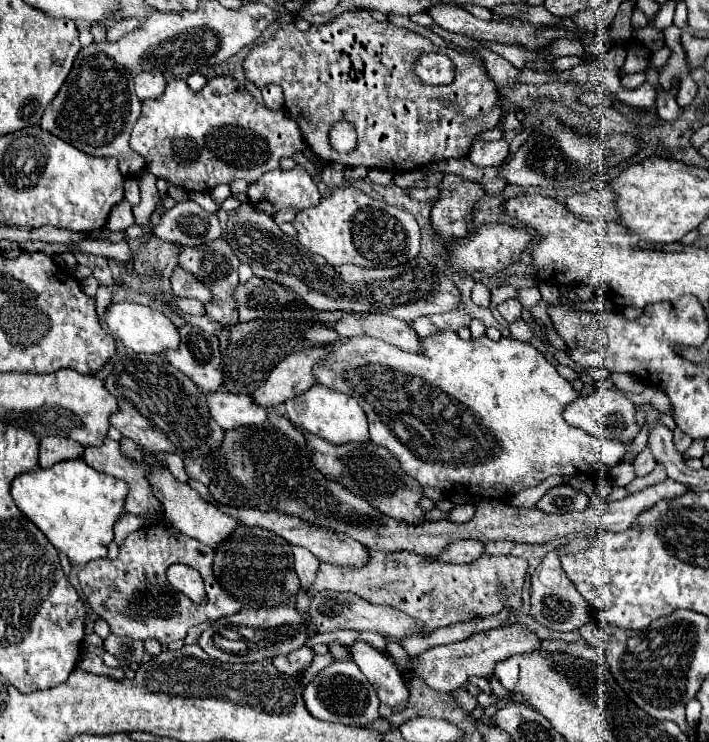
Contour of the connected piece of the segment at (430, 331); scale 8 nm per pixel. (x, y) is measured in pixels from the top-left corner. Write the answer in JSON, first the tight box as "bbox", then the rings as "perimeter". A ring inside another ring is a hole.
{"bbox":[411,317,441,337],"perimeter":[[[421,317],[421,319],[415,319],[411,323],[411,327],[421,335],[421,337],[429,337],[429,335],[435,335],[437,331],[441,331],[437,325],[433,325],[427,317]]]}

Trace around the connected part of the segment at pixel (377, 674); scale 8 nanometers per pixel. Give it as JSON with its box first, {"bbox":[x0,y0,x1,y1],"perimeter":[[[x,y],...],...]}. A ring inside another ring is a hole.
{"bbox":[351,641,409,707],"perimeter":[[[355,641],[351,645],[353,661],[363,671],[367,681],[375,687],[381,705],[385,707],[399,707],[405,705],[409,699],[409,689],[401,671],[375,647],[367,645],[365,641]]]}

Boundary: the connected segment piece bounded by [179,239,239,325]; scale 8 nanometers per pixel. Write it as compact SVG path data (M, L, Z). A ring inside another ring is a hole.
M217 239L213 243L205 243L205 245L199 245L199 247L183 247L181 255L179 255L179 265L189 271L191 275L195 275L205 287L209 287L211 295L213 295L213 303L207 303L207 317L215 323L221 323L221 325L233 325L233 323L239 323L239 313L237 313L237 305L231 305L233 303L233 295L235 295L235 287L239 285L237 281L237 267L239 267L239 261L235 259L229 243L225 243L223 239Z

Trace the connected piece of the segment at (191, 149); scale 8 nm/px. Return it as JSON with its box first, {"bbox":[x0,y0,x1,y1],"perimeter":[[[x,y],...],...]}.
{"bbox":[129,75,307,193],"perimeter":[[[231,75],[209,79],[201,91],[193,91],[183,79],[171,79],[161,99],[143,101],[143,111],[131,131],[129,143],[137,153],[147,159],[147,169],[155,177],[183,187],[185,191],[203,193],[209,193],[215,185],[231,183],[235,179],[255,183],[263,173],[279,169],[281,159],[307,149],[299,125],[293,123],[285,109],[271,111],[265,103],[255,101],[255,97]]]}

